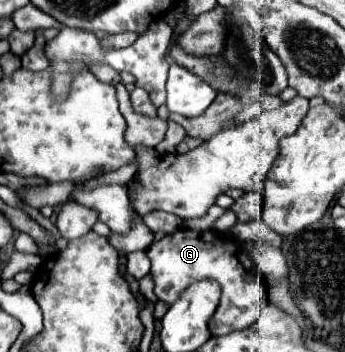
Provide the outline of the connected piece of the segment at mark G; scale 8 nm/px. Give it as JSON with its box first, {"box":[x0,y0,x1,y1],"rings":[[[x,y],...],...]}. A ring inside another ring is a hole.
{"box":[147,228,267,336],"rings":[[[179,228],[173,234],[163,236],[157,244],[147,248],[147,256],[151,260],[151,278],[155,284],[155,296],[165,304],[175,304],[193,282],[199,280],[213,280],[221,286],[219,306],[209,322],[211,336],[223,336],[235,330],[249,328],[261,308],[267,304],[267,292],[261,284],[261,272],[255,260],[243,252],[231,238],[215,230],[189,230]]]}

